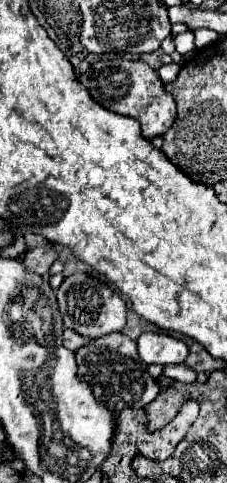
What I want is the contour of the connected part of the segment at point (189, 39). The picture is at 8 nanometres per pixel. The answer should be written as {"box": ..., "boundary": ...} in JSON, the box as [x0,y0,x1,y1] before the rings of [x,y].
{"box":[171,31,195,55],"boundary":[[[193,31],[173,33],[171,37],[173,37],[173,43],[175,43],[175,49],[177,49],[181,55],[195,51],[195,45],[193,45]]]}

